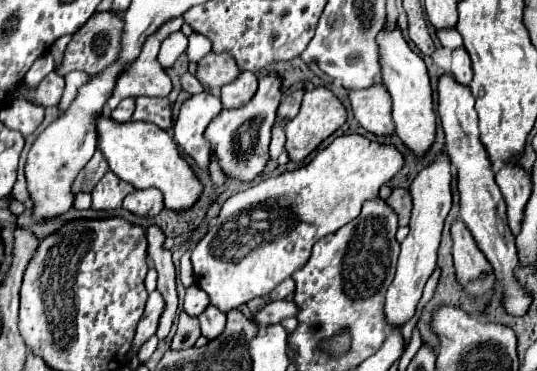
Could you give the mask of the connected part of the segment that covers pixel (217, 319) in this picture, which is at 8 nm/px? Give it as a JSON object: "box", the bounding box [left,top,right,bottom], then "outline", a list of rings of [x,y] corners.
{"box":[198,305,226,339],"outline":[[[208,305],[198,319],[202,325],[202,335],[206,335],[208,339],[218,337],[226,325],[226,313],[222,313],[216,305]]]}

